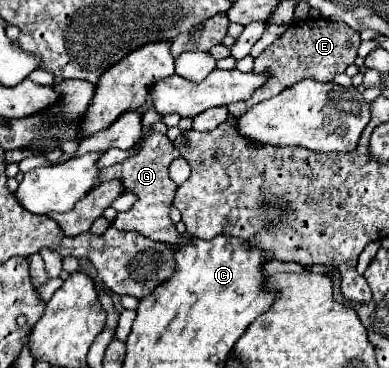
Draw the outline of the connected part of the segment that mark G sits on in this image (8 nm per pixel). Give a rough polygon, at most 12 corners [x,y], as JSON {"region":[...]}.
{"region":[[144,132],[138,152],[102,168],[138,198],[112,226],[152,240],[190,244],[168,216],[180,156],[166,134]]}

